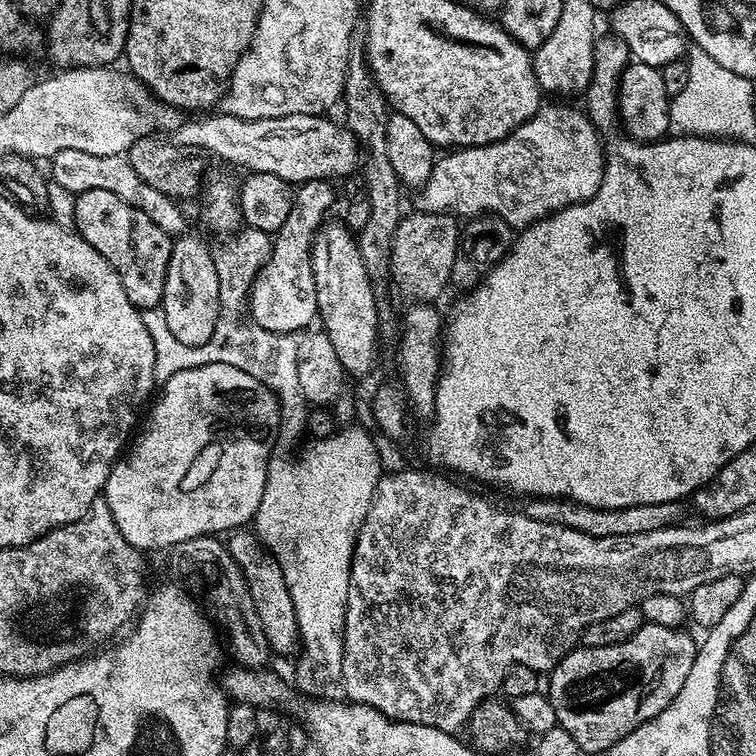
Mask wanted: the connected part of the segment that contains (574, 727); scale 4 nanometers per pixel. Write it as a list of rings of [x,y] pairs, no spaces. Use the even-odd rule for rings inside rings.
[[[645,622],[634,635],[626,638],[626,642],[597,648],[583,646],[573,648],[552,669],[546,680],[546,695],[554,706],[557,725],[574,738],[581,753],[603,754],[606,750],[610,750],[610,746],[614,746],[614,742],[622,742],[626,734],[638,730],[638,726],[650,722],[650,718],[662,714],[662,710],[666,710],[666,706],[674,702],[678,690],[682,690],[682,685],[690,675],[690,666],[694,666],[697,647],[697,641],[692,641],[680,628]],[[630,662],[632,662],[632,672],[638,674],[640,680],[630,680]]]

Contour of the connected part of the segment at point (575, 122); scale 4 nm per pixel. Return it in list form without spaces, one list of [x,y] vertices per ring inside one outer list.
[[[568,102],[552,103],[556,104],[545,103],[526,123],[498,142],[477,148],[456,149],[460,153],[460,204],[455,203],[452,212],[457,217],[475,218],[491,214],[502,218],[512,229],[523,230],[598,194],[604,181],[606,163],[606,148],[601,133],[593,126],[587,111],[580,109],[579,112]]]

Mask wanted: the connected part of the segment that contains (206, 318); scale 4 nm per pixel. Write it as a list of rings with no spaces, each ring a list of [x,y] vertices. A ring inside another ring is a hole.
[[[184,234],[173,243],[170,266],[166,272],[166,290],[162,301],[162,324],[175,339],[188,345],[206,344],[222,319],[218,298],[218,270],[214,270],[213,249],[204,240]]]

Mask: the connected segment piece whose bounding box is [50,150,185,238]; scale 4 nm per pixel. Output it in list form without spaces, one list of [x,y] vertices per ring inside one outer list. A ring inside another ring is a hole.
[[[62,150],[58,155],[51,157],[50,164],[52,164],[51,183],[62,186],[73,194],[86,190],[110,190],[110,194],[118,194],[118,198],[122,198],[122,202],[130,202],[130,206],[142,210],[142,214],[146,214],[146,218],[150,218],[150,222],[162,226],[162,230],[167,236],[176,238],[185,231],[184,216],[180,213],[181,205],[166,194],[162,194],[162,190],[154,190],[154,186],[146,186],[146,182],[142,182],[142,178],[138,178],[138,174],[134,174],[134,166],[130,166],[130,162],[124,156],[103,156],[102,154],[86,154],[82,150]]]

